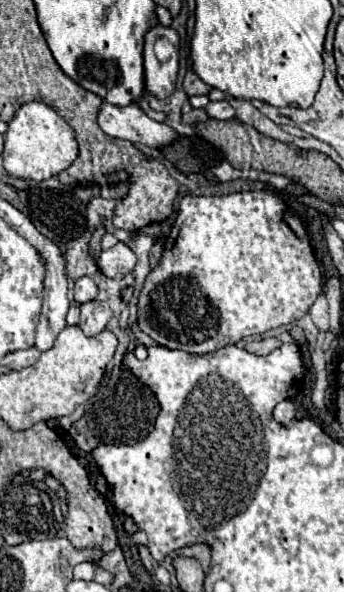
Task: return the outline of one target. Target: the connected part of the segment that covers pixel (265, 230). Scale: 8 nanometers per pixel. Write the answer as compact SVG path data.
M248 190L248 192L232 192L232 194L224 194L224 196L184 196L180 200L180 208L178 208L174 226L170 230L170 236L166 240L162 260L154 270L150 270L150 274L146 276L144 286L140 290L138 326L160 346L166 346L172 350L184 350L190 354L210 354L228 344L236 344L238 340L242 340L246 336L258 336L258 334L264 334L266 330L298 322L310 310L310 306L320 296L320 292L322 292L322 272L316 262L312 244L310 244L308 224L304 218L296 216L288 208L288 204L282 200L280 194L276 194L272 190Z

